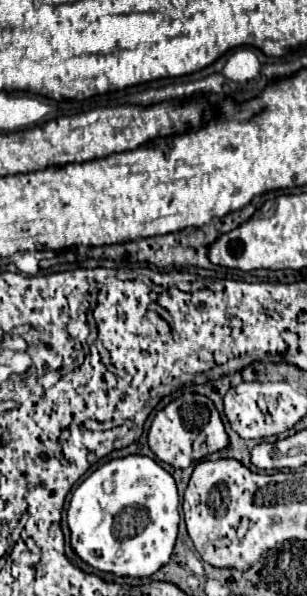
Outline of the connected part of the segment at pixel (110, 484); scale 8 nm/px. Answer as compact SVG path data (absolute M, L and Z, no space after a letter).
M152 457L112 459L86 477L72 493L68 527L74 551L98 571L122 577L150 577L168 563L176 535L180 497L174 477Z

